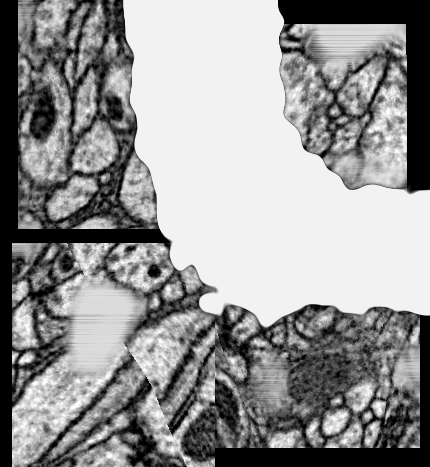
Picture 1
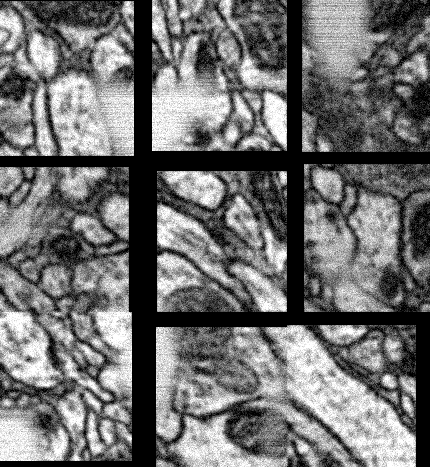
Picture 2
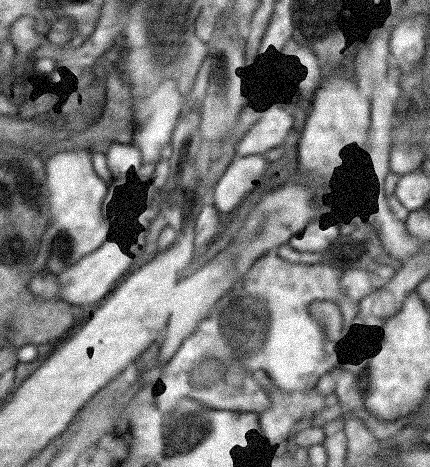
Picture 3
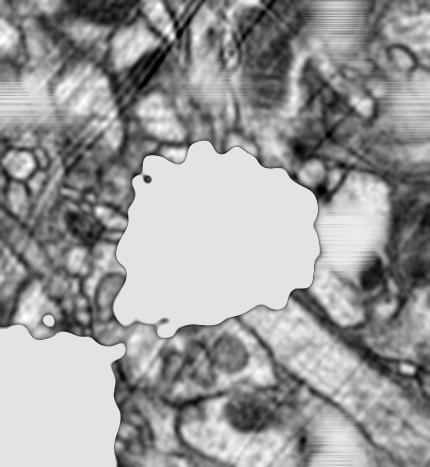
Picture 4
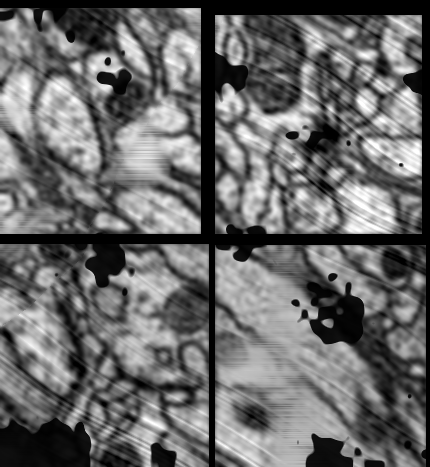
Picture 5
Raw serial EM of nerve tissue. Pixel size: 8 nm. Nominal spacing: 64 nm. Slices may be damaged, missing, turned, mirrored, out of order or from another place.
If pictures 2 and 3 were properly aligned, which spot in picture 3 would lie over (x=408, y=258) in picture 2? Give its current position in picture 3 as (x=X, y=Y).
(x=45, y=216)

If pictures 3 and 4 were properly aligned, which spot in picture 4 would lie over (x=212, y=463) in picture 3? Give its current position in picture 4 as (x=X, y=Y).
(x=222, y=447)

